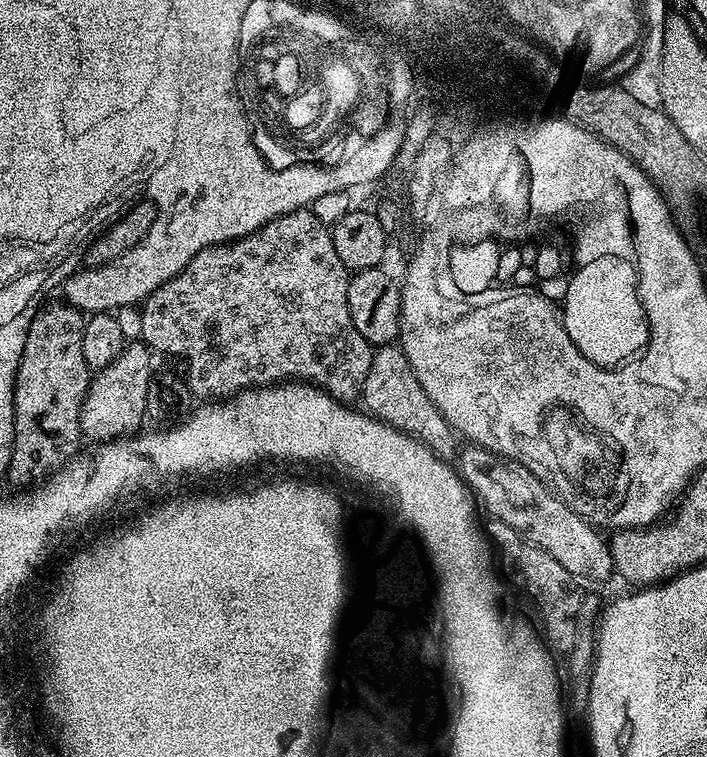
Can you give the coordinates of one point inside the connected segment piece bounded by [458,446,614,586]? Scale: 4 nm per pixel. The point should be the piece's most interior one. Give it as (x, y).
(507, 491)

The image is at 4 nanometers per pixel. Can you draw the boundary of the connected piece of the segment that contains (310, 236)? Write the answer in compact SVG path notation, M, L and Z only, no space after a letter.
M299 208L297 212L290 214L282 214L278 218L274 218L270 222L266 222L266 226L262 226L257 232L251 232L250 235L244 236L240 240L229 240L227 244L215 244L210 248L204 248L198 254L194 254L194 258L190 258L188 265L180 271L174 278L170 278L162 286L158 286L158 290L154 290L144 301L140 312L140 336L139 339L147 344L153 353L165 352L168 356L177 356L178 359L184 360L184 364L188 367L186 381L188 388L193 397L200 399L200 402L224 402L228 397L236 395L237 392L246 388L266 388L269 384L282 384L285 382L303 382L305 384L314 384L317 388L321 388L324 392L331 394L334 399L341 402L356 402L361 399L364 391L364 383L366 382L366 374L370 374L370 362L372 361L373 345L366 342L366 338L362 338L362 334L358 334L358 330L352 325L350 318L350 306L348 305L348 282L350 279L350 270L342 262L342 258L338 258L338 250L334 250L334 242L332 241L332 233L329 225L318 222L318 218L314 218L314 214L308 208Z

